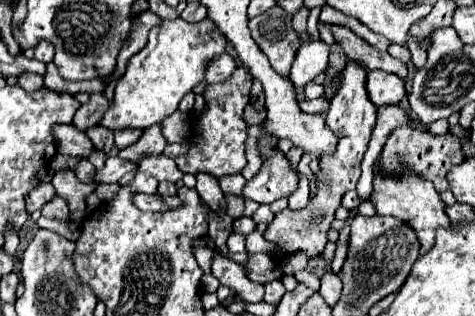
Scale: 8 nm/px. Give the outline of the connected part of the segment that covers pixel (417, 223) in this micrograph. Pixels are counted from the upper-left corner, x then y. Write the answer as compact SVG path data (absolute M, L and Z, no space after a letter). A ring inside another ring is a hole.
M378 162L374 164L374 192L370 198L378 210L380 216L394 216L400 218L402 222L408 222L412 230L416 230L418 242L420 242L420 256L424 256L432 244L434 244L434 234L438 226L450 226L450 218L446 216L446 204L442 202L440 194L434 190L432 182L420 180L418 176L404 176L404 178L382 178L378 174Z

